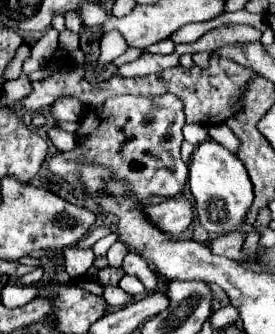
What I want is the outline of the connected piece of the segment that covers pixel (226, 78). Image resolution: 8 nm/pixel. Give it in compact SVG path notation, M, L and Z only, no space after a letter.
M211 56L207 68L199 68L197 64L193 64L189 70L175 66L175 68L169 68L169 70L163 70L157 74L149 74L143 78L113 76L107 82L99 82L99 84L89 84L89 80L83 76L83 68L71 68L69 72L61 72L61 76L57 76L57 80L31 82L33 90L21 100L21 104L23 104L23 108L27 108L31 112L43 112L43 108L47 108L53 100L57 100L57 96L61 96L61 92L69 92L69 96L77 96L89 108L97 108L97 106L105 104L105 100L109 96L119 96L119 94L161 96L165 92L171 92L183 100L187 124L197 122L203 126L211 126L211 124L227 122L241 110L241 96L243 96L247 84L255 76L259 76L255 70L235 64L231 60L219 58L219 56Z

